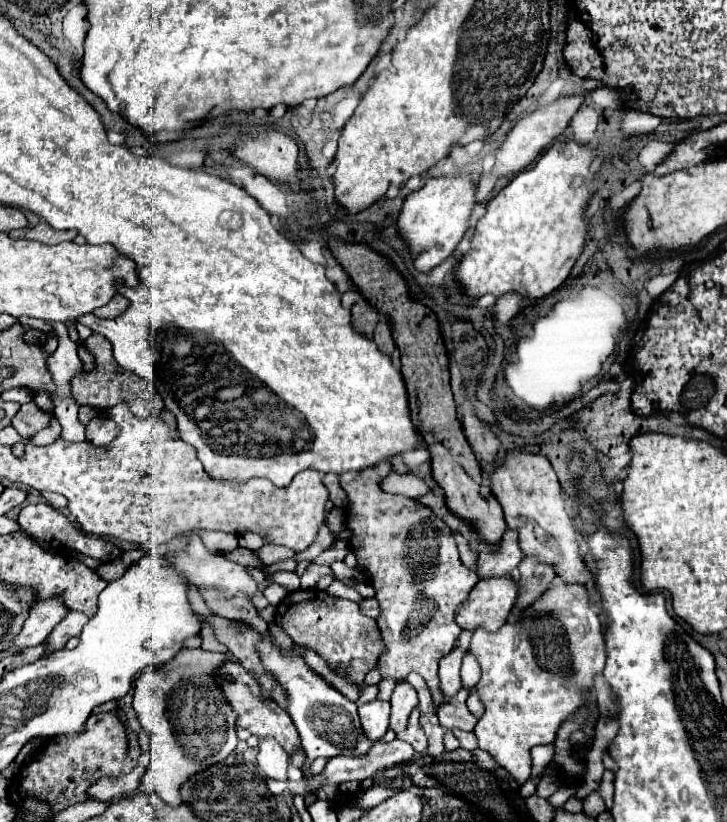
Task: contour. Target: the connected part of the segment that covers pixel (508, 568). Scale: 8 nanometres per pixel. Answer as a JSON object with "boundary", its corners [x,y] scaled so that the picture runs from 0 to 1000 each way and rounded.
{"boundary":[[[696,645],[688,664],[669,664],[657,674],[655,698],[657,703],[688,703],[693,698],[704,698],[713,684],[721,679],[713,664],[713,650],[707,645]]]}

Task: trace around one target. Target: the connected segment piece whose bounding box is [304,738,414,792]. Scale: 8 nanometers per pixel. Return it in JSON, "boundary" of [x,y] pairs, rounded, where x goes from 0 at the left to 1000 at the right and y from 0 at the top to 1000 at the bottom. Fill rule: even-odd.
{"boundary":[[[539,900],[539,903],[517,903],[509,910],[509,917],[501,917],[498,922],[476,922],[476,920],[465,920],[465,922],[454,922],[448,934],[421,949],[421,964],[435,964],[443,956],[451,954],[473,954],[473,951],[495,951],[501,946],[514,946],[520,939],[558,927],[569,920],[569,912],[561,903],[553,900]]]}

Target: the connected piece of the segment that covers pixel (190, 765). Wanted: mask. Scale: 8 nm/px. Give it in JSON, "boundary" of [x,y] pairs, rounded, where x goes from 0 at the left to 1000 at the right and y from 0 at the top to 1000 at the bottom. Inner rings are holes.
{"boundary":[[[250,788],[223,813],[204,815],[184,827],[182,861],[209,900],[209,929],[190,961],[201,959],[201,966],[217,966],[228,978],[245,981],[250,976],[245,956],[261,942],[272,942],[272,937],[283,937],[322,915],[327,903],[325,869],[294,827],[297,813],[311,803],[316,800],[303,793]]]}

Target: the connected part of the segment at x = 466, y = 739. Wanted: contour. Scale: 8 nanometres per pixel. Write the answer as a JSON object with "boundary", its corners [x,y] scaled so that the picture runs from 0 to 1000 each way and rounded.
{"boundary":[[[622,888],[624,891],[624,895],[630,898],[630,903],[633,903],[633,910],[638,910],[638,912],[655,912],[657,908],[655,908],[655,895],[652,895],[652,891],[638,891],[638,888]]]}

